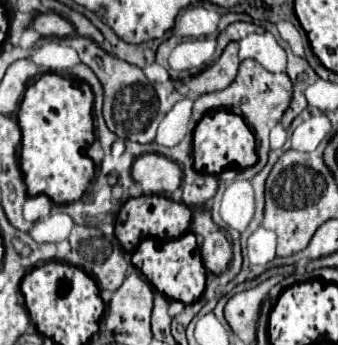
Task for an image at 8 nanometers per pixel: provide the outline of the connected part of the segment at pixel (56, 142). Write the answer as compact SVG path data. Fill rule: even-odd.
M56 73L42 75L36 83L26 89L26 95L20 105L18 123L22 129L22 155L28 159L20 159L20 167L24 173L24 181L28 185L28 195L46 195L54 203L74 203L88 189L90 181L96 175L96 165L88 157L88 149L94 143L94 125L92 125L92 103L94 93L86 81L60 77Z

